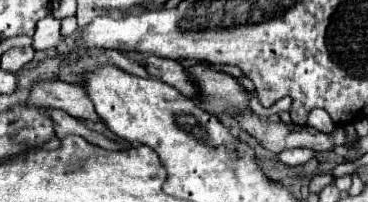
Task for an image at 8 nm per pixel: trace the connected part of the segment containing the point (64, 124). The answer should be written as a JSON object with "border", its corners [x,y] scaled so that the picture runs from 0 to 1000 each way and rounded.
{"border":[[[130,530],[125,559],[130,559],[136,589],[147,599],[147,658],[152,658],[158,688],[168,688],[174,668],[217,668],[217,678],[239,688],[245,708],[261,708],[266,728],[283,728],[283,738],[326,738],[321,708],[288,688],[283,668],[272,668],[272,658],[261,658],[261,649],[245,649],[245,639],[228,629],[217,599],[207,599],[201,579],[190,579],[179,550]]]}

